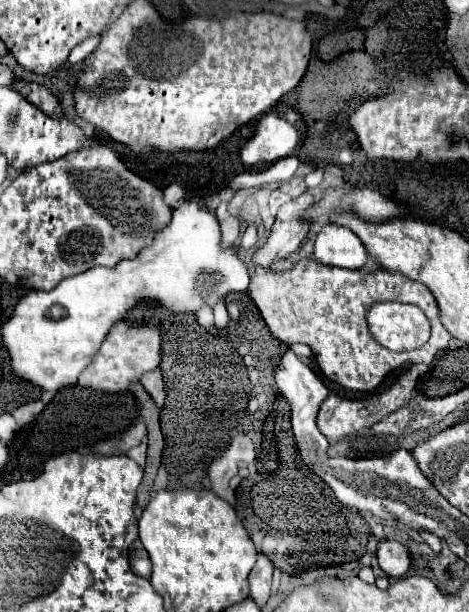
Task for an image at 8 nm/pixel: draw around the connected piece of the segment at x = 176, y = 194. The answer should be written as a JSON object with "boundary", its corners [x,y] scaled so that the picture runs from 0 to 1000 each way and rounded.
{"boundary":[[[382,302],[352,309],[352,328],[356,328],[360,335],[369,335],[373,342],[394,332],[394,322],[399,322],[399,315],[394,315],[394,309],[382,306]]]}

